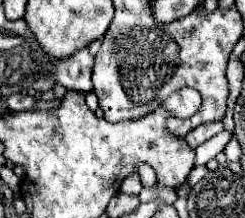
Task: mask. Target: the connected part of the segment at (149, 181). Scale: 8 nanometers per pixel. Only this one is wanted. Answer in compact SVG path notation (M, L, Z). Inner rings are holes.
M141 164L141 166L139 166L139 176L141 176L141 182L143 182L143 186L145 186L145 188L153 188L153 186L157 184L153 168L151 168L151 166L147 166L147 164Z

